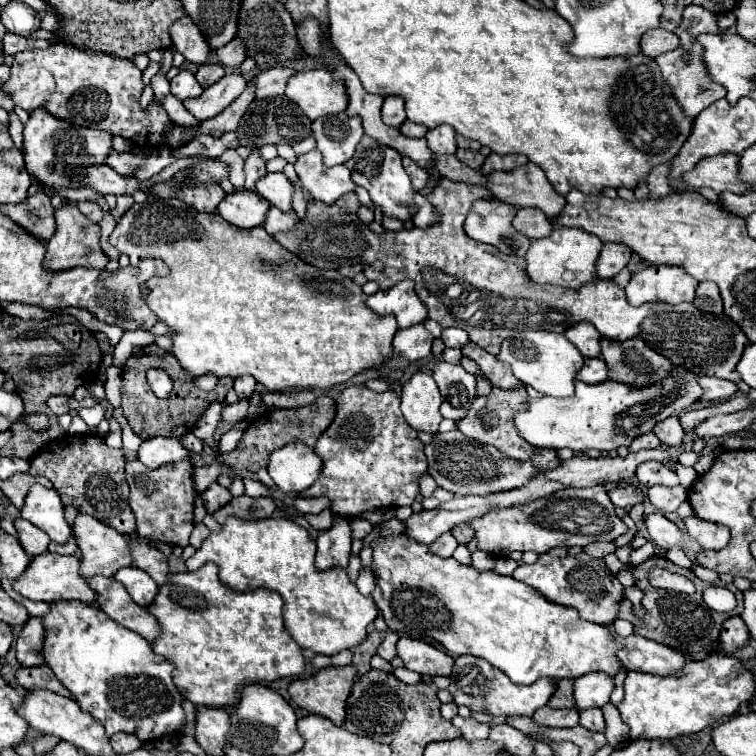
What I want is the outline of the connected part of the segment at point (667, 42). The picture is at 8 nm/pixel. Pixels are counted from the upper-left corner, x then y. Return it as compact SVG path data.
M662 27L646 31L644 37L642 37L642 41L640 41L642 53L648 55L648 57L652 57L652 59L658 57L658 55L662 55L662 53L666 53L666 51L676 49L678 45L680 45L678 35L672 33L672 31L666 31Z

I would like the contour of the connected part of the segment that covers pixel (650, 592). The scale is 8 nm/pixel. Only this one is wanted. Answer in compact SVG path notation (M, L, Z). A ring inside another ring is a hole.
M652 557L648 559L646 563L638 565L634 569L634 577L636 577L636 585L644 591L644 599L642 599L642 607L646 611L644 617L636 617L632 613L632 603L628 599L622 601L620 605L620 617L630 621L636 629L636 635L642 635L646 639L652 639L652 641L658 641L662 645L668 645L668 647L674 647L674 649L682 649L688 657L692 657L694 661L702 661L702 659L708 659L708 655L714 653L718 641L720 641L720 629L722 629L722 623L734 615L740 615L742 613L742 593L734 587L732 587L732 593L736 595L738 599L738 607L730 613L718 613L714 609L710 609L704 601L702 601L702 589L710 583L704 583L700 579L696 579L696 575L690 571L690 569L680 569L676 567L674 563L670 563L666 557ZM654 567L662 567L662 569L668 569L672 573L678 573L678 575L684 575L688 579L694 581L696 585L696 593L694 595L686 595L686 593L676 593L676 591L668 591L668 589L658 589L658 587L652 587L650 581L648 581L648 573L650 569Z

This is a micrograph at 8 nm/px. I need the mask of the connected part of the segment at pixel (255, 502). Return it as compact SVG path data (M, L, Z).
M242 495L242 497L234 497L226 507L214 511L212 517L218 523L224 523L226 515L236 515L244 519L264 519L264 517L272 517L274 511L276 511L276 503L270 497L252 499L248 495Z

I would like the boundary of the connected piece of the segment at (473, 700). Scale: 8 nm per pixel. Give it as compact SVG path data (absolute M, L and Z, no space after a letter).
M458 657L452 667L450 675L450 687L448 691L454 697L454 703L466 705L470 711L486 711L490 715L520 715L520 717L532 717L536 709L544 707L554 693L554 681L552 679L538 679L532 685L516 685L510 683L510 679L498 671L496 667L490 667L486 659L478 657Z

